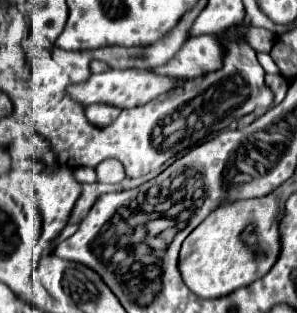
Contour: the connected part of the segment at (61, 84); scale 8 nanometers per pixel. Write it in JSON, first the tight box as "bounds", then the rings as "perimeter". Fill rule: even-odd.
{"bounds":[27,31,273,177],"perimeter":[[[223,31],[217,35],[225,47],[223,67],[219,71],[183,81],[179,87],[159,95],[147,105],[123,109],[109,127],[101,129],[91,125],[83,113],[85,107],[67,95],[69,77],[59,65],[49,63],[49,67],[31,69],[29,85],[33,99],[27,111],[27,123],[51,143],[61,165],[97,167],[105,159],[117,159],[125,167],[125,177],[141,177],[161,169],[165,161],[213,139],[235,119],[255,109],[269,109],[273,103],[273,93],[263,81],[265,71],[255,57],[255,49],[243,39],[227,39]]]}

